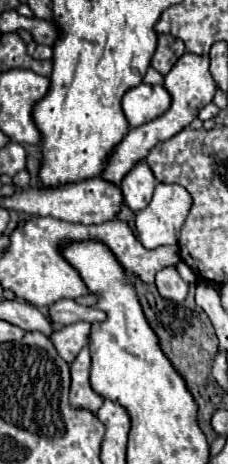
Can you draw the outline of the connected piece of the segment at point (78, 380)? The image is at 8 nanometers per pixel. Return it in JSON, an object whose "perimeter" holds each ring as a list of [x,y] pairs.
{"perimeter":[[[83,347],[81,353],[75,357],[75,361],[71,363],[69,403],[75,409],[87,409],[87,411],[95,413],[103,405],[103,399],[89,385],[89,367],[91,367],[89,349]]]}

